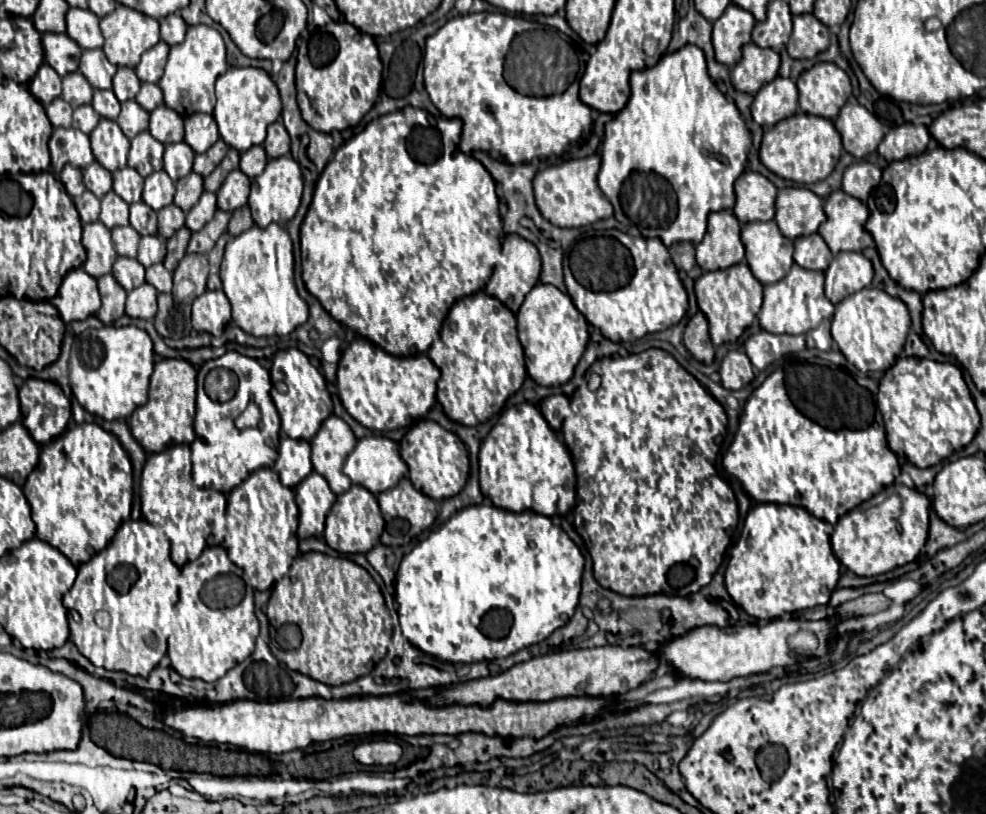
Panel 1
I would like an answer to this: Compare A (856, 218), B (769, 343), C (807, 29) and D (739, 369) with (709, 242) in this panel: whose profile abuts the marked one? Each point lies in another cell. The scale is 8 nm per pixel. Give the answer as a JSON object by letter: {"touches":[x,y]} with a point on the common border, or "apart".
{"A":"apart","B":"apart","C":"apart","D":"apart"}

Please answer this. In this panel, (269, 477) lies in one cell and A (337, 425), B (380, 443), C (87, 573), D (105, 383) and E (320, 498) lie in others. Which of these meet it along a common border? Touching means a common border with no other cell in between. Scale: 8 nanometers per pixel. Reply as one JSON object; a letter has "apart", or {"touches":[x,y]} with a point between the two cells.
{"A":"apart","B":"apart","C":{"touches":[238,566]},"D":"apart","E":{"touches":[298,513]}}

